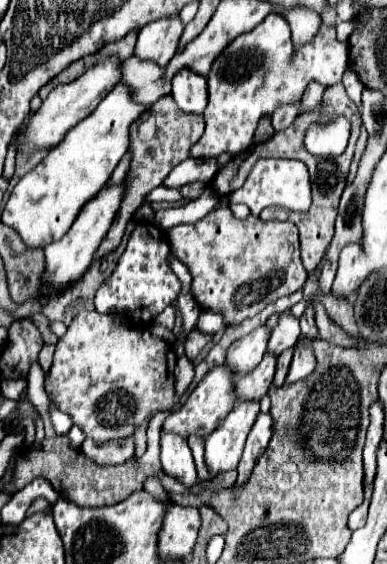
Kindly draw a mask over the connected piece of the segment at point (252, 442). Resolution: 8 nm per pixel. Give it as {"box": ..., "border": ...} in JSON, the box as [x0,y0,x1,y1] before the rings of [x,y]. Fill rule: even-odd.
{"box":[237,413,273,483],"border":[[[259,413],[257,415],[257,419],[255,419],[255,423],[251,427],[251,433],[247,437],[247,443],[245,443],[245,451],[243,451],[241,463],[237,467],[237,471],[239,471],[237,481],[239,483],[243,483],[249,477],[257,457],[261,457],[261,453],[265,451],[265,447],[269,443],[269,437],[271,437],[271,425],[273,423],[271,423],[269,413]]]}

